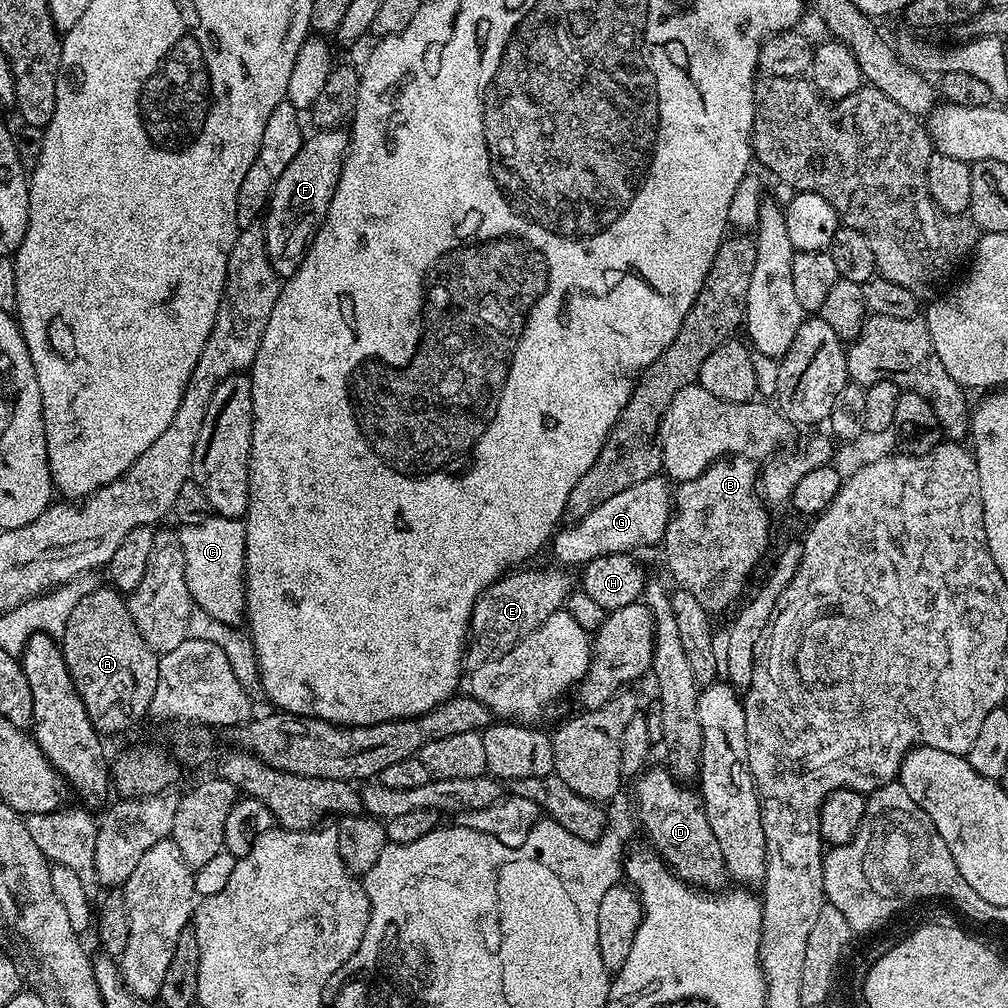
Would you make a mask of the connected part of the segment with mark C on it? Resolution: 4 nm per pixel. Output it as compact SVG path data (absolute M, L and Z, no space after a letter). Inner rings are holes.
M209 515L207 518L188 522L179 529L180 545L186 562L186 582L193 601L203 611L209 612L218 622L239 625L246 616L246 585L244 583L244 524L231 516Z

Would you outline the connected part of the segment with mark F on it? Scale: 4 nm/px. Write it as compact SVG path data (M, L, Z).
M340 128L316 130L305 139L304 145L294 154L294 162L282 170L282 178L272 191L268 200L266 215L262 220L264 241L270 262L277 276L292 276L308 253L308 245L316 235L317 228L330 210L338 178L342 174L344 159L348 156L350 136Z

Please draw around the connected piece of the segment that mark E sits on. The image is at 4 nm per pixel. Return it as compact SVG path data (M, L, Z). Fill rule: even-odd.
M548 568L545 572L519 572L501 575L476 599L470 625L470 647L466 652L469 669L476 668L482 661L511 648L523 636L531 634L543 620L550 618L550 614L563 609L574 591L571 578L556 568Z

